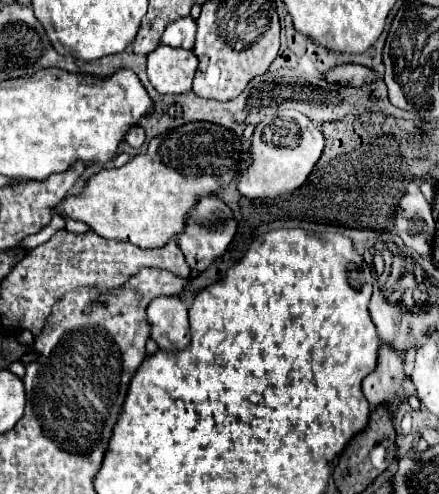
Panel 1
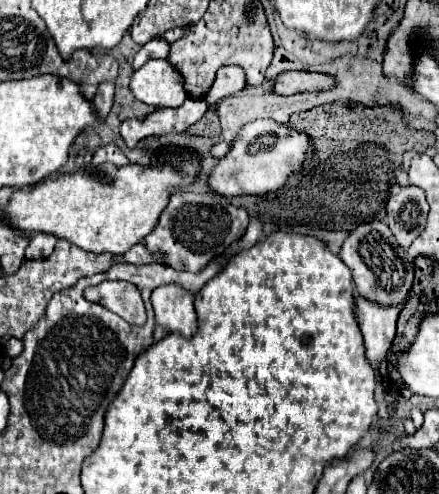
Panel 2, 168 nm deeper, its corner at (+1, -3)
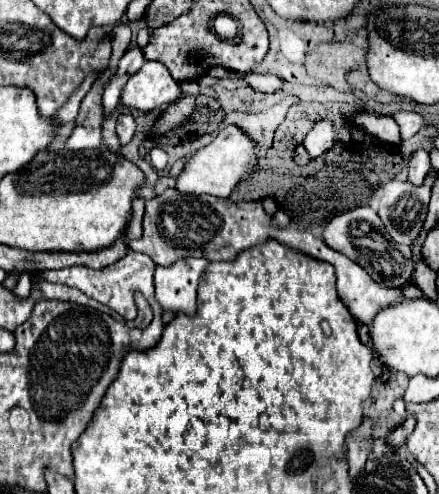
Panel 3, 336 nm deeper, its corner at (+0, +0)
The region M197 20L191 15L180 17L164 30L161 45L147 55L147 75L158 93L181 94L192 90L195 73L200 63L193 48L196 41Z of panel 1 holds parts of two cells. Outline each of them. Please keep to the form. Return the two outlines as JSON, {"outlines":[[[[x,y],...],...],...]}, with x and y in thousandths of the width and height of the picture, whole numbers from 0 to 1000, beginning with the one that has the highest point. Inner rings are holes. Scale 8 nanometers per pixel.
{"outlines":[[[[435,30],[410,34],[374,61],[367,89],[440,99],[446,83],[449,40]]],[[[367,89],[335,111],[337,160],[360,188],[431,188],[453,128],[440,99]]]]}

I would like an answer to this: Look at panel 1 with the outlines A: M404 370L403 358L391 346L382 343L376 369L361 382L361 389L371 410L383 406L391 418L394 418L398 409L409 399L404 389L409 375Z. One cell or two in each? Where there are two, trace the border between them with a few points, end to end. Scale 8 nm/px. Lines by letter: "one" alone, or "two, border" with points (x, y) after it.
A: one

